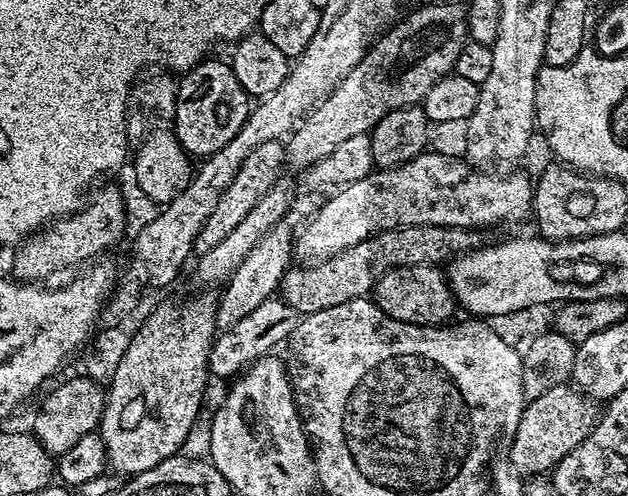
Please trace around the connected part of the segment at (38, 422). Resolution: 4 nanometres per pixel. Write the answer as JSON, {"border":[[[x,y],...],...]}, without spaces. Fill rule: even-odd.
{"border":[[[85,374],[73,376],[53,388],[45,396],[45,401],[37,408],[33,416],[32,435],[52,456],[60,456],[75,446],[83,434],[91,434],[101,427],[101,415],[104,414],[106,393],[102,385],[90,380]]]}

